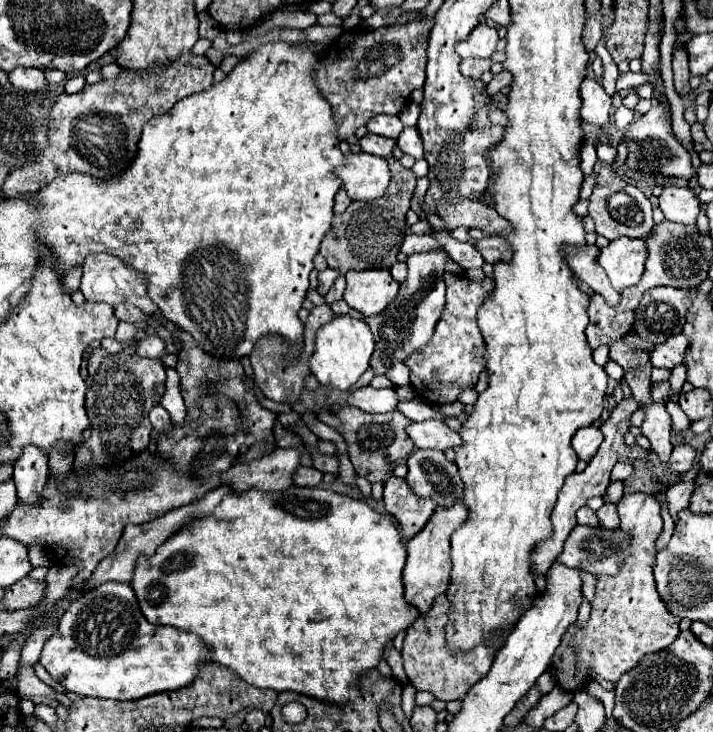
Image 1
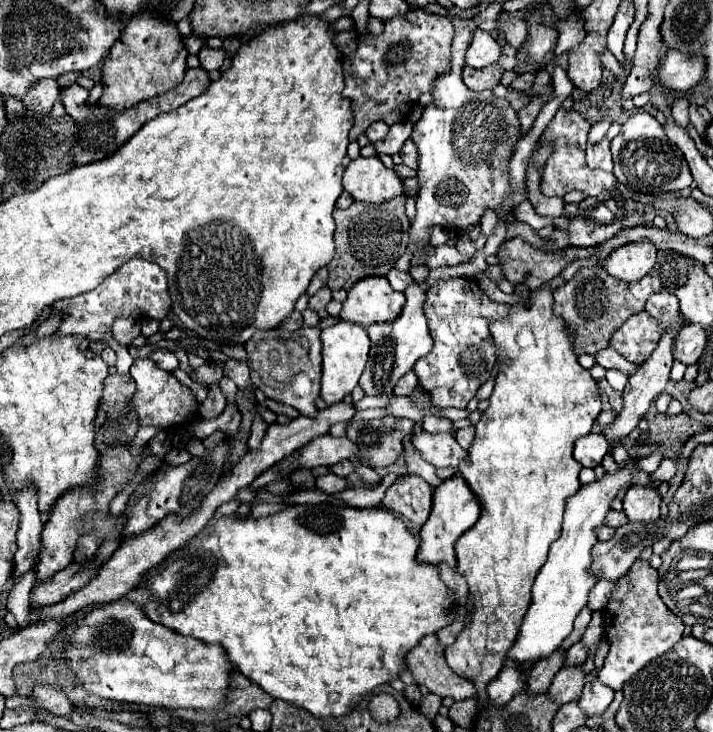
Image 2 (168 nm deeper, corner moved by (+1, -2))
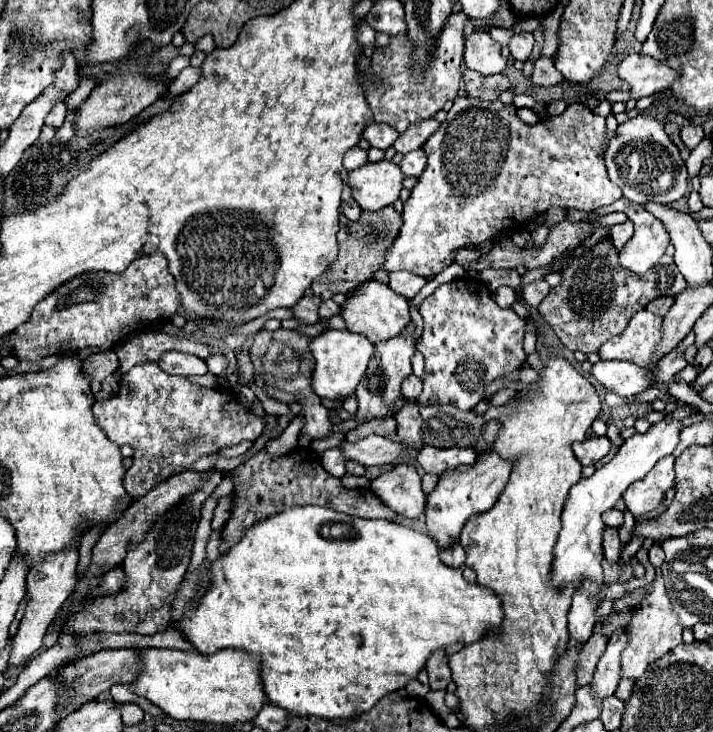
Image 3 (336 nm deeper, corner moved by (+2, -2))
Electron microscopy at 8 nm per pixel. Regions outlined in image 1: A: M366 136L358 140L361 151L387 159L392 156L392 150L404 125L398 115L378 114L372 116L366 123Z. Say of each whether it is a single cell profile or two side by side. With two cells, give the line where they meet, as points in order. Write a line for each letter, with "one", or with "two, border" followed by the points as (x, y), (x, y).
A: two, border (369, 133), (377, 133), (396, 140)

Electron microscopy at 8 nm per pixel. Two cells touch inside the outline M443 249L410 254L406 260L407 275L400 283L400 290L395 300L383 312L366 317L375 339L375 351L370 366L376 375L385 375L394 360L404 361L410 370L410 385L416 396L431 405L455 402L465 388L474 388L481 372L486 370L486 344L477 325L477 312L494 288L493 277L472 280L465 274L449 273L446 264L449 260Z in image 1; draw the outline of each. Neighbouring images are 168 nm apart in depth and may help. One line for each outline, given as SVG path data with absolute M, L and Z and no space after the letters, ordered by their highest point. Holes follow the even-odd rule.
M443 249L410 254L406 260L407 275L400 283L400 290L395 300L383 312L366 317L375 339L375 351L371 357L370 366L376 375L385 375L390 363L394 360L405 361L411 353L426 347L434 334L434 328L445 308L446 287L443 276L449 260Z
M445 271L446 303L434 328L433 337L419 351L411 353L404 363L410 370L410 385L416 396L431 405L455 402L465 388L474 388L481 372L486 370L486 344L477 325L477 312L494 288L493 277L472 280L465 274Z

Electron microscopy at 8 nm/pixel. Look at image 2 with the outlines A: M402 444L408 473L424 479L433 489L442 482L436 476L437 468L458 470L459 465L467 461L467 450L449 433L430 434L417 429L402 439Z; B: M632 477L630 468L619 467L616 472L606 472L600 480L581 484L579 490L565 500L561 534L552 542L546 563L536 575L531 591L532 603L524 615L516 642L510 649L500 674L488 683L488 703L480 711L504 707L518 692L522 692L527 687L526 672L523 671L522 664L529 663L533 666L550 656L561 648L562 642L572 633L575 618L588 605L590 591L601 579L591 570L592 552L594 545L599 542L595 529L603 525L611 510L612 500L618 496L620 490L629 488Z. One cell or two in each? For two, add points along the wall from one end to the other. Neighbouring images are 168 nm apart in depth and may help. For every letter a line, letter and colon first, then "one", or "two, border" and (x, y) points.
A: two, border (413, 435), (411, 443), (436, 468)
B: one

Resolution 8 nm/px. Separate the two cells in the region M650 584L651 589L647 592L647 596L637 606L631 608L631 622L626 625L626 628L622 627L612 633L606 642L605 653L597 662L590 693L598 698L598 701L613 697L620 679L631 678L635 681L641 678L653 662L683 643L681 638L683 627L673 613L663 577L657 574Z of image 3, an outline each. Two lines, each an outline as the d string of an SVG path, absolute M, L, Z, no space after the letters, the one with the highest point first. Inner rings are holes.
M657 574L650 584L651 589L647 592L647 596L630 610L632 619L625 628L628 641L621 652L620 679L631 678L635 681L641 678L653 662L683 643L681 638L683 627L673 613L663 577Z
M625 628L617 629L606 642L606 650L597 662L590 685L590 693L598 701L613 697L620 683L621 652L628 641Z

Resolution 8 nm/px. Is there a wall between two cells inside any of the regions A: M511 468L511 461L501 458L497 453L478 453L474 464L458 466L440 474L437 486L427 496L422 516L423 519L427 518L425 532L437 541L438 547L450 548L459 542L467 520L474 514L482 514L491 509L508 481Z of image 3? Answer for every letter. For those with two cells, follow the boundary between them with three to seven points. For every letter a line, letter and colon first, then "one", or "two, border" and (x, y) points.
A: one

